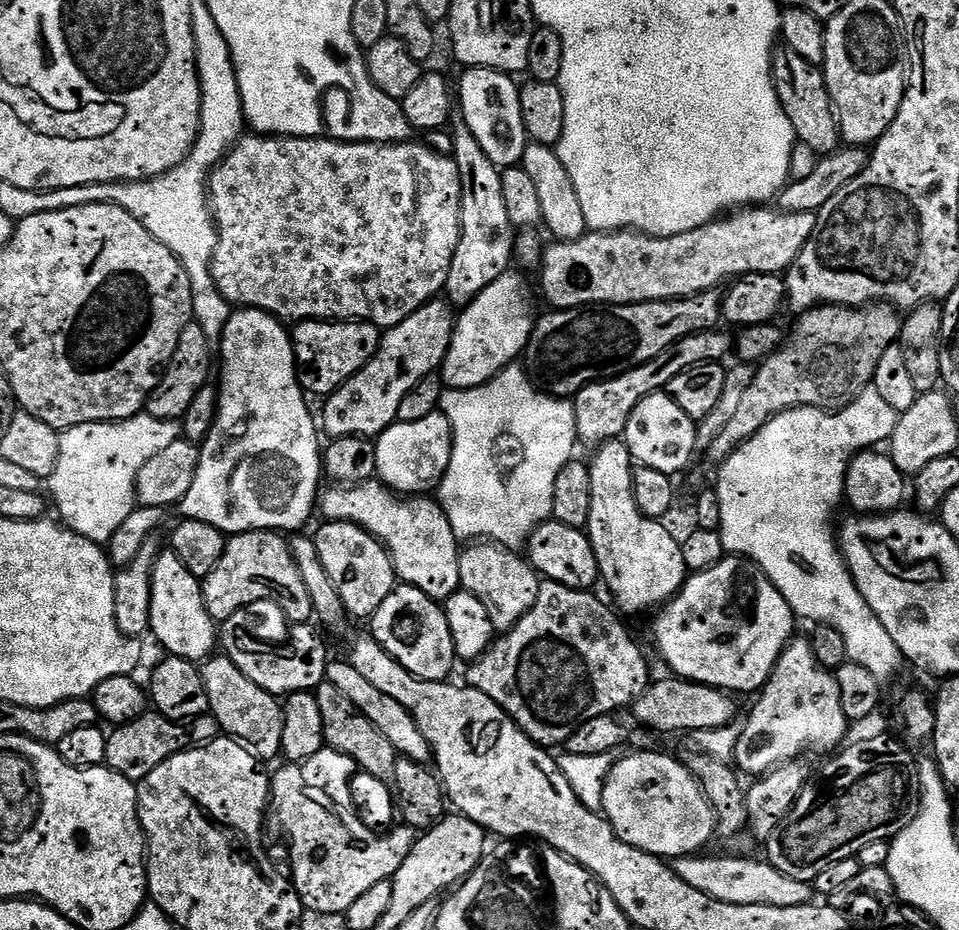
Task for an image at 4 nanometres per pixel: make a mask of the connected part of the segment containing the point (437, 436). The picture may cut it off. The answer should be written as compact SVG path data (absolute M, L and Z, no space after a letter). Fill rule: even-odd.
M437 411L422 418L419 422L394 423L386 431L375 437L378 466L376 475L380 483L386 485L397 494L428 494L431 490L439 489L440 479L446 474L452 457L452 427L444 417L444 413Z

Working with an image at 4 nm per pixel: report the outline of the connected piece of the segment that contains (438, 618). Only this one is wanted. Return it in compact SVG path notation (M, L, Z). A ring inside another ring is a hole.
M401 583L378 606L378 610L370 617L370 634L391 656L396 659L410 674L414 674L420 680L447 681L452 672L452 667L458 664L458 657L454 650L454 638L450 638L450 626L446 622L446 614L443 607L437 601L432 600L422 590L414 586Z

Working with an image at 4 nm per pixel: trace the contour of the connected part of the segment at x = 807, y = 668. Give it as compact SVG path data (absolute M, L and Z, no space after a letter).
M811 639L789 640L788 647L778 658L770 678L755 700L756 705L748 721L743 721L741 738L734 755L735 767L741 773L749 772L752 778L759 778L781 764L803 757L800 755L807 748L831 753L845 743L844 735L850 728L850 721L842 710L838 682L835 675L824 668L818 658L814 658Z

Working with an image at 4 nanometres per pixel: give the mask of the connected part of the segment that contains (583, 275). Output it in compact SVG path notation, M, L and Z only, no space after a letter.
M745 206L686 234L645 236L632 230L589 230L577 240L552 242L545 247L538 265L540 288L556 310L584 308L588 304L681 300L698 292L719 289L719 284L723 285L729 278L751 272L787 273L815 229L815 212L782 212L772 206Z

